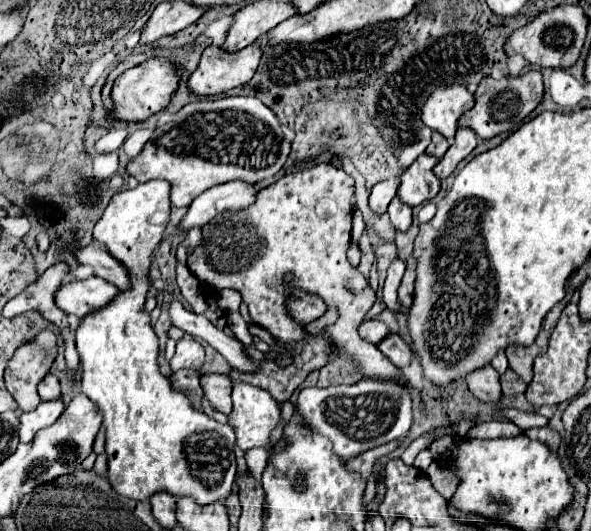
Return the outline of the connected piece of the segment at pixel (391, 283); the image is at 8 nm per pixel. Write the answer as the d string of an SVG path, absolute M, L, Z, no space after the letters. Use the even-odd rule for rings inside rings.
M395 259L389 269L387 269L387 276L383 287L383 299L388 308L395 307L397 305L397 295L399 285L401 285L401 279L405 275L405 261L401 259Z

